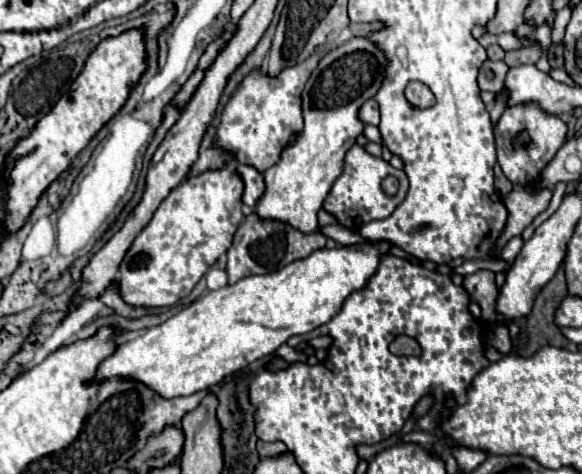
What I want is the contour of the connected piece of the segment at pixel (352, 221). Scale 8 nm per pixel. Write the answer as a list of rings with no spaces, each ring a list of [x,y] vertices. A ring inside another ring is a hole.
[[[353,146],[345,154],[345,170],[335,180],[329,196],[323,202],[323,208],[327,212],[335,214],[339,224],[343,224],[345,228],[357,230],[361,224],[367,224],[367,222],[379,220],[379,218],[387,218],[397,208],[397,204],[405,198],[405,194],[407,194],[407,178],[405,178],[403,170],[395,170],[393,166],[383,162],[383,158],[375,158],[369,152],[365,152],[361,146]],[[387,176],[395,176],[399,180],[399,190],[395,196],[387,196],[381,188],[381,182]]]

